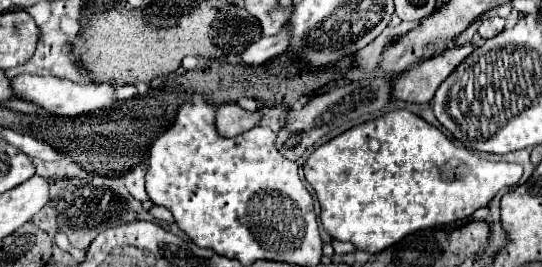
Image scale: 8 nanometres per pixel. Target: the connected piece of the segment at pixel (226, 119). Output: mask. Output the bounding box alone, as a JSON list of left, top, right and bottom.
[216,105,260,137]

